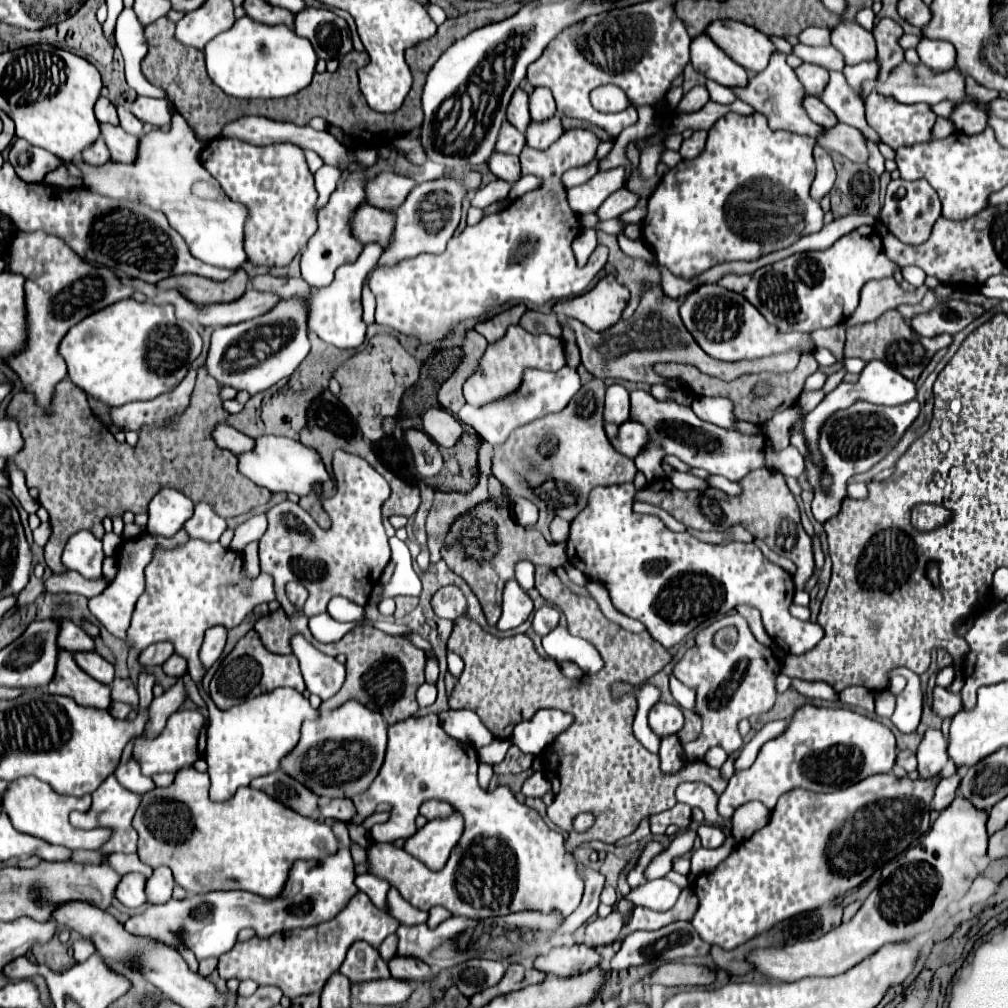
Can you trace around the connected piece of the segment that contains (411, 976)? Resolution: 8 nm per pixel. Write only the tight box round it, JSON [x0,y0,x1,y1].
[387,955,433,983]

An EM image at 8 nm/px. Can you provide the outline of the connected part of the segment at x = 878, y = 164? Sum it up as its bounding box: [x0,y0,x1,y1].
[867,139,885,175]

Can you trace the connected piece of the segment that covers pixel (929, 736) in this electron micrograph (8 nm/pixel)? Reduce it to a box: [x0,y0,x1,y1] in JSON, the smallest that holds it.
[917,729,947,777]

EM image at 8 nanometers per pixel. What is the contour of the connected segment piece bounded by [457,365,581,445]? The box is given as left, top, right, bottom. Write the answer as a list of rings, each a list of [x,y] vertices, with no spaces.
[[[563,367],[555,373],[539,371],[539,369],[525,369],[523,381],[515,393],[509,397],[497,399],[493,403],[487,403],[483,407],[471,407],[465,404],[458,412],[457,417],[461,422],[469,423],[481,437],[485,437],[491,445],[499,445],[509,437],[509,433],[529,421],[535,421],[539,417],[545,417],[549,413],[559,413],[565,409],[565,405],[571,401],[571,397],[579,391],[579,375],[573,367]]]

